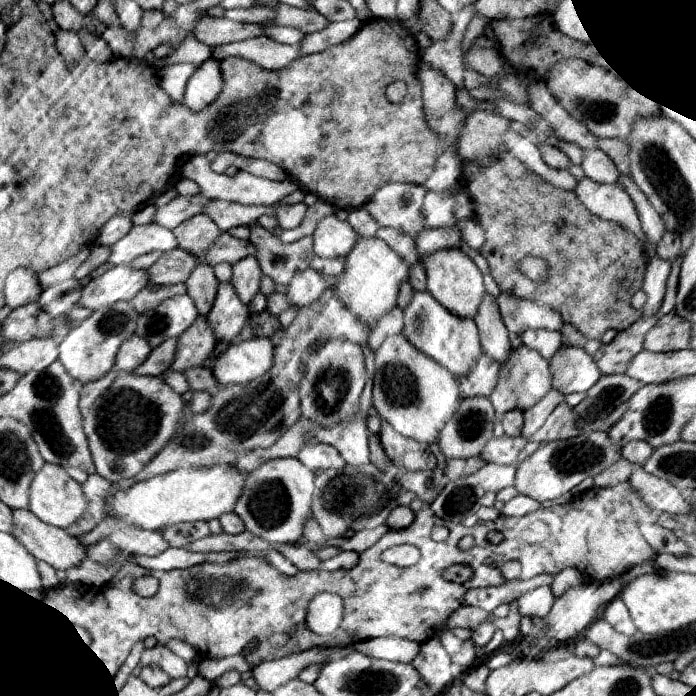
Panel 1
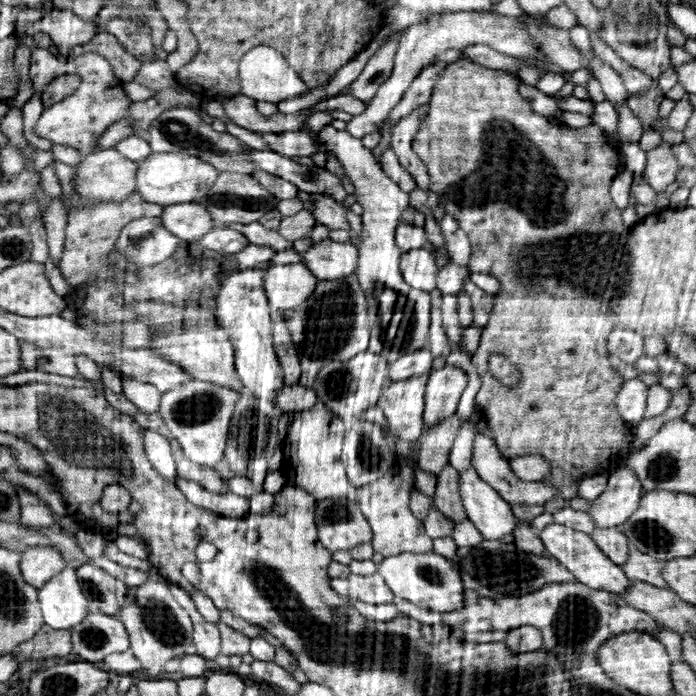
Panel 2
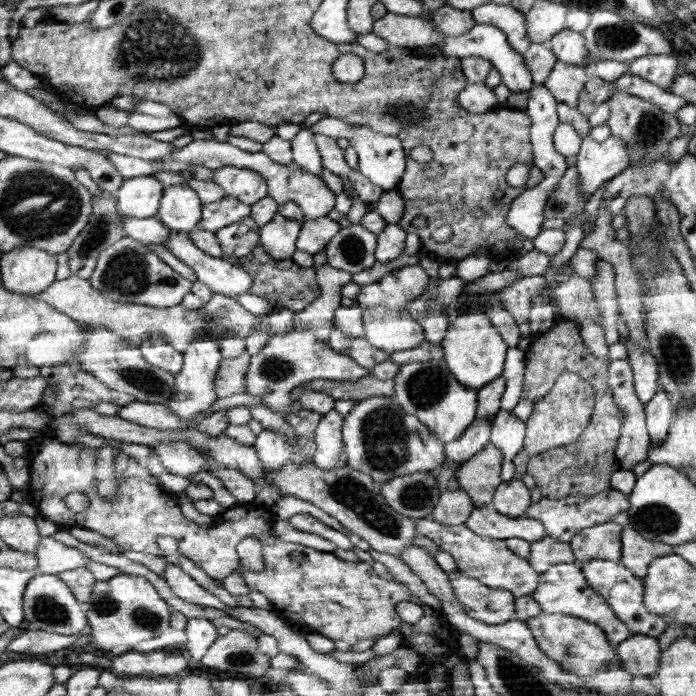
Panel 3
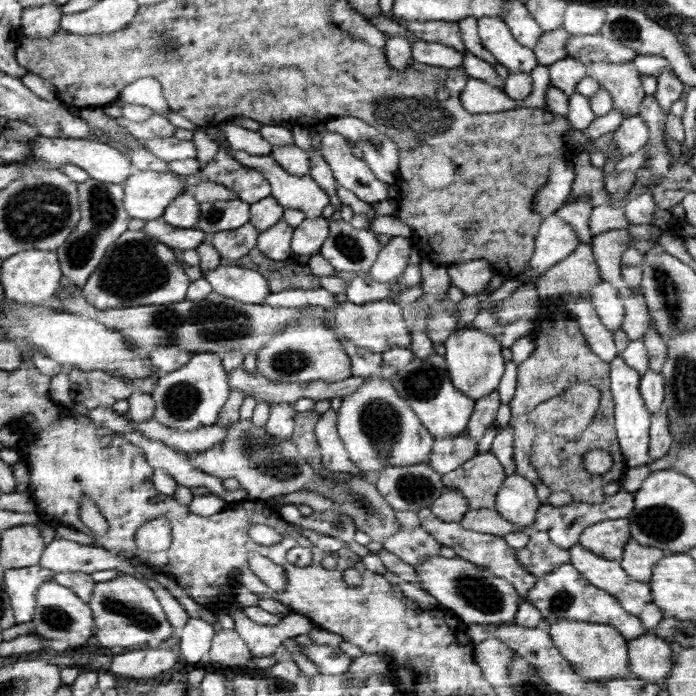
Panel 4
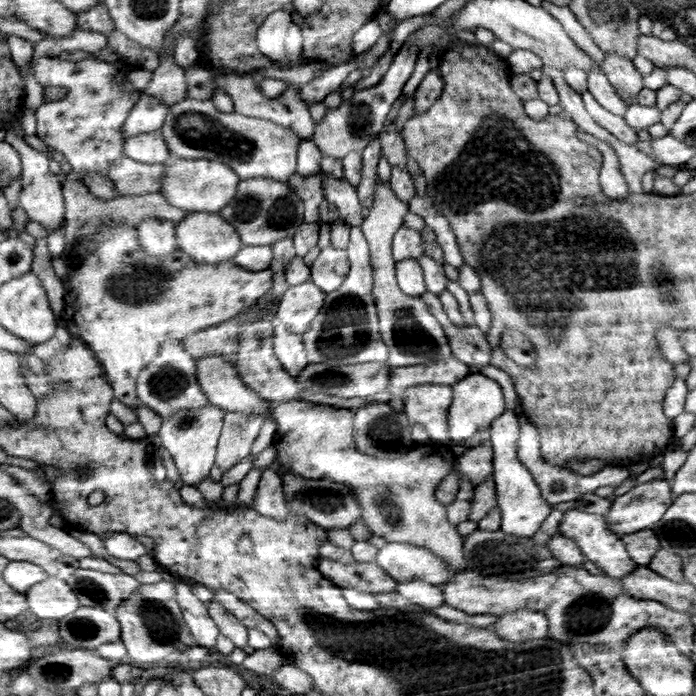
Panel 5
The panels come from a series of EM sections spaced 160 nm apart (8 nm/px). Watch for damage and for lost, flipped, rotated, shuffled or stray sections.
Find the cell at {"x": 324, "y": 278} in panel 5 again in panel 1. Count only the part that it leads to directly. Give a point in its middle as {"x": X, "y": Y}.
{"x": 306, "y": 286}

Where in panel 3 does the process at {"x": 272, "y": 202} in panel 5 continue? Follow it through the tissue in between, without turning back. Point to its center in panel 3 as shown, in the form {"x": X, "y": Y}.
{"x": 217, "y": 216}

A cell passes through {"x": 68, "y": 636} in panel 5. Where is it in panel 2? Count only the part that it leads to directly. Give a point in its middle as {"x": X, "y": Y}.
{"x": 102, "y": 634}

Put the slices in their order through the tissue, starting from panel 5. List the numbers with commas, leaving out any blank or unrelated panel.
5, 2, 1, 4, 3

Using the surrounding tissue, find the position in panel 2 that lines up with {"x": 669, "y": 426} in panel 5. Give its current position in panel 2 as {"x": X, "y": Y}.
{"x": 631, "y": 428}

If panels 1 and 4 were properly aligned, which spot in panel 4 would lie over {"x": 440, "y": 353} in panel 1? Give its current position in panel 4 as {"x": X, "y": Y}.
{"x": 424, "y": 411}

